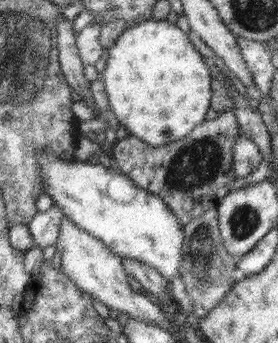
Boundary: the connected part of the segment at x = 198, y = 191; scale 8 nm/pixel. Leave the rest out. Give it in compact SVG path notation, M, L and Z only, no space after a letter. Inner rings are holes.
M229 100L224 110L219 111L214 120L205 120L198 124L187 136L159 147L151 146L136 136L130 135L116 141L111 149L111 160L116 170L128 176L139 188L159 195L165 204L177 215L184 227L190 219L201 216L203 212L216 207L219 201L230 191L229 182L233 182L236 174L232 169L232 146L236 138L242 134L234 115L233 101Z

